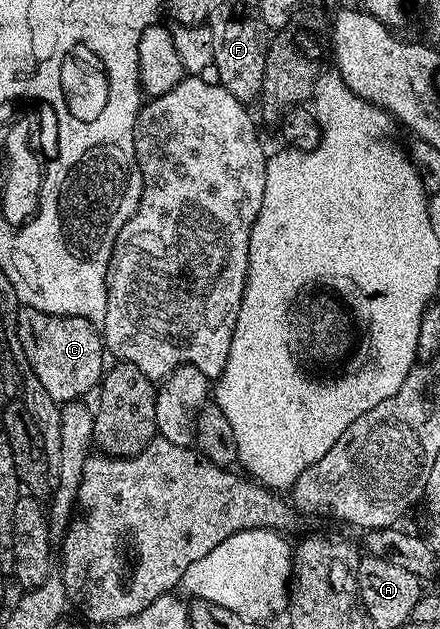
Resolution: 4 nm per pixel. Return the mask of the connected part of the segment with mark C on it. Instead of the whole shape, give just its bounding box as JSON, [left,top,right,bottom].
[16,308,108,404]

